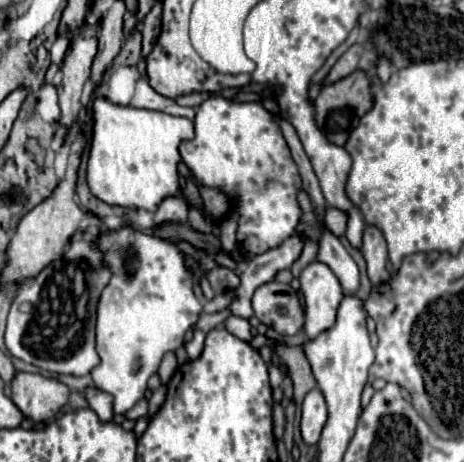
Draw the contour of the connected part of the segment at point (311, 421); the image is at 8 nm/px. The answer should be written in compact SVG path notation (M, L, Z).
M314 388L312 392L308 392L308 396L304 398L302 404L302 438L306 444L316 444L320 440L322 428L328 420L328 408L326 408L326 400L322 396L322 392L318 388Z

